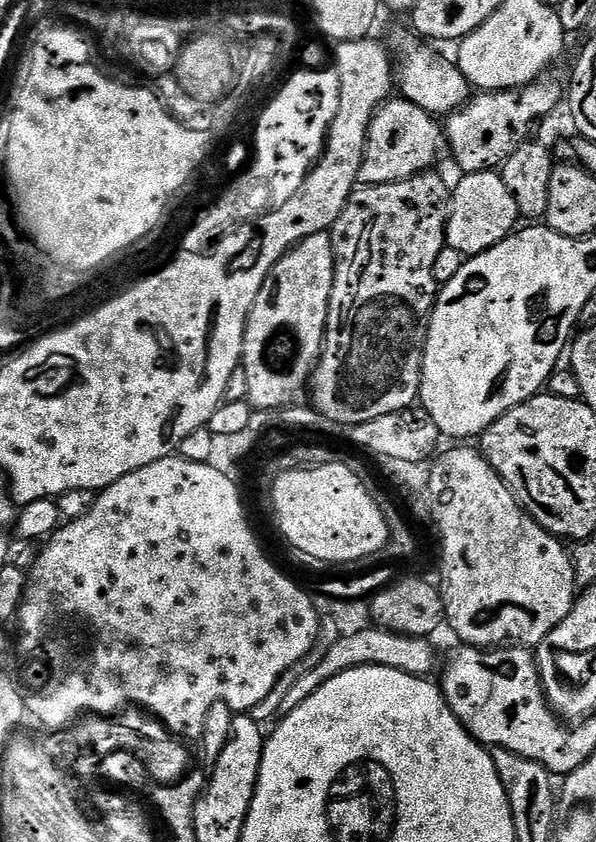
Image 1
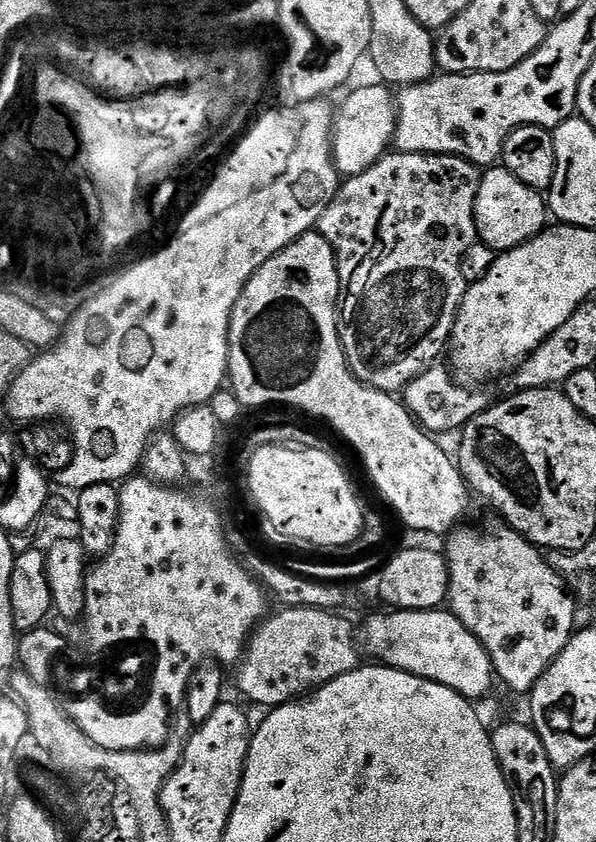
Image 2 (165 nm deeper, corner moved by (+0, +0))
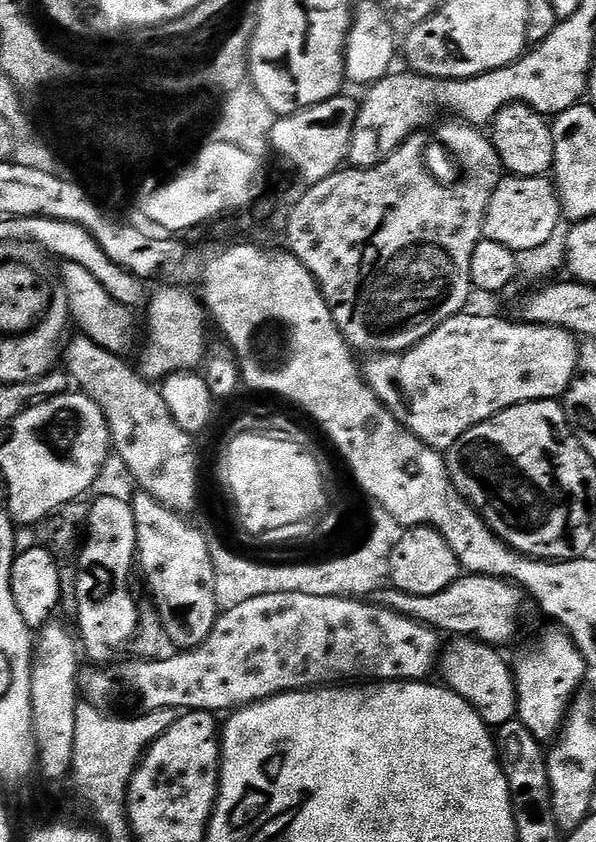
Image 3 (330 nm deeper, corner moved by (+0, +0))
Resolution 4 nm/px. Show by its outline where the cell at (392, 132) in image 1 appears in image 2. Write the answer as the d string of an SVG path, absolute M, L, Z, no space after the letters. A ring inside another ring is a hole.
M383 83L356 88L335 109L332 122L332 159L341 177L360 176L384 159L396 138L394 92Z

